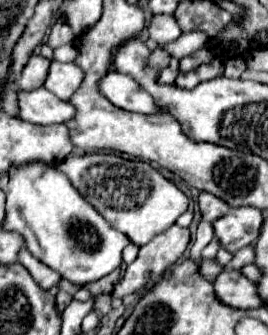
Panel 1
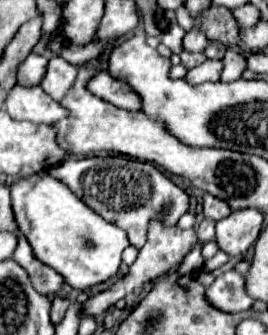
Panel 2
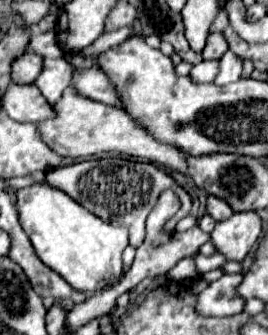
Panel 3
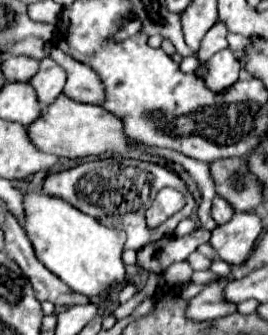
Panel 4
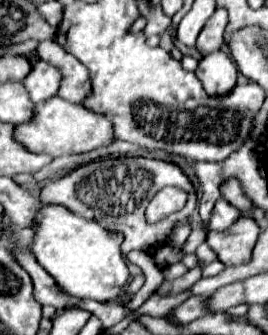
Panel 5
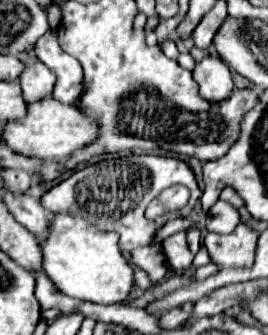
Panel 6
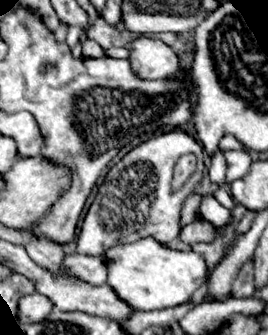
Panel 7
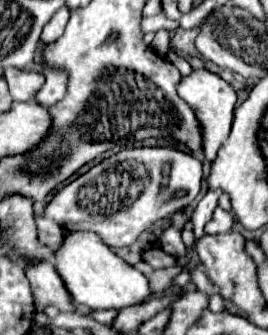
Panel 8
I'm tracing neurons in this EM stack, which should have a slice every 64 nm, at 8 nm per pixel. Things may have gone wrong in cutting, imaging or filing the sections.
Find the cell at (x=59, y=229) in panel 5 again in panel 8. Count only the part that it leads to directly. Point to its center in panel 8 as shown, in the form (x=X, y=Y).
(x=93, y=275)

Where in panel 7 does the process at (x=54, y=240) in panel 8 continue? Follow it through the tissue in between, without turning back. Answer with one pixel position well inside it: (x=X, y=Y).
(x=92, y=268)

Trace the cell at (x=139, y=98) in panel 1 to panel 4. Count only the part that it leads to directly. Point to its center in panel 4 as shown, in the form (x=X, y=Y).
(x=84, y=84)

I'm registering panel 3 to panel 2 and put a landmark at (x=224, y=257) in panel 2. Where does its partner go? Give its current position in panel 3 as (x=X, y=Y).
(x=224, y=257)

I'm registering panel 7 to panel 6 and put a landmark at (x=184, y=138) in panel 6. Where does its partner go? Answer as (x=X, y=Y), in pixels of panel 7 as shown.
(x=160, y=116)

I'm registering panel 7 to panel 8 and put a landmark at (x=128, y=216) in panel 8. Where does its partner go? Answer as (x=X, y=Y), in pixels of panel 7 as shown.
(x=156, y=211)

